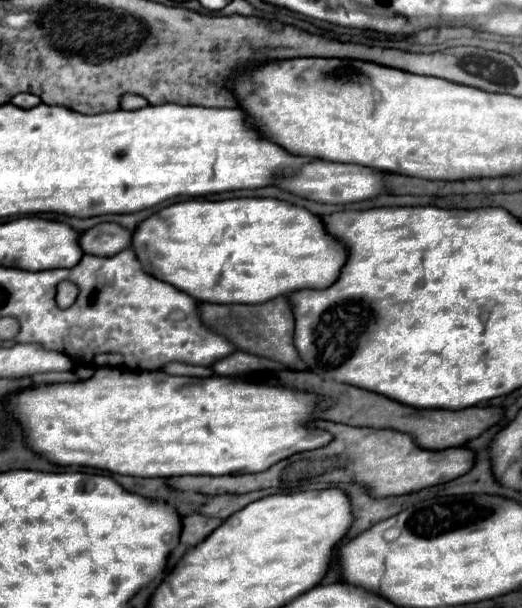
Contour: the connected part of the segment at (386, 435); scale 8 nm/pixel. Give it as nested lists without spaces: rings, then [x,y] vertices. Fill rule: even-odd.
[[[317,421],[317,427],[333,433],[333,441],[327,447],[297,453],[289,459],[279,461],[267,471],[253,475],[227,475],[227,477],[173,477],[169,485],[175,489],[189,489],[199,493],[247,493],[265,487],[279,489],[295,489],[305,483],[321,481],[359,481],[371,487],[375,497],[389,495],[407,495],[421,491],[431,485],[453,481],[465,473],[469,473],[475,465],[475,451],[469,447],[453,447],[447,451],[429,451],[421,449],[409,433],[401,433],[395,429],[369,429],[369,427],[351,427],[333,421]],[[355,455],[355,469],[353,469]],[[355,475],[355,477],[353,477]],[[225,483],[225,485],[223,485]]]

